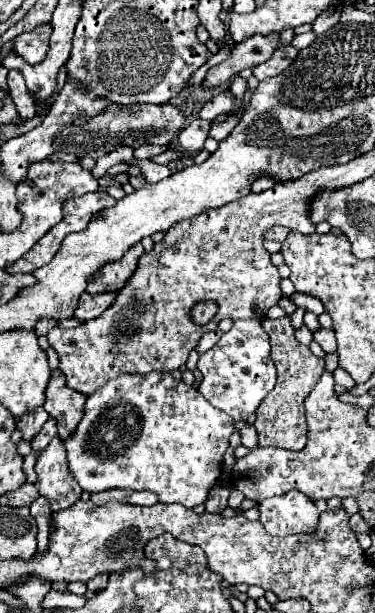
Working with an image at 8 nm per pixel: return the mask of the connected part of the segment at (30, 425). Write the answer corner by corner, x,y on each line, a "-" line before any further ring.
38,407
34,413
24,415
24,417
16,423
16,427
18,427
20,433
22,433
22,439
30,443
30,441
40,433
40,429
42,429
42,425
48,421
48,417
50,417
50,415
48,415
42,407

